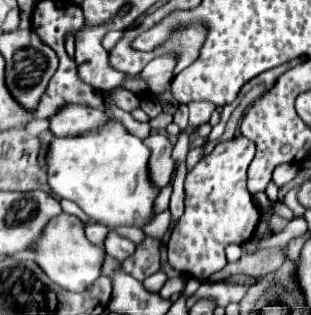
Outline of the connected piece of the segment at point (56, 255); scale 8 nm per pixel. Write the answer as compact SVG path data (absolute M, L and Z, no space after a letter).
M58 214L52 222L44 228L44 234L36 242L36 262L40 268L64 290L70 292L84 292L102 276L102 266L106 260L104 246L92 244L84 234L84 222L72 214Z

